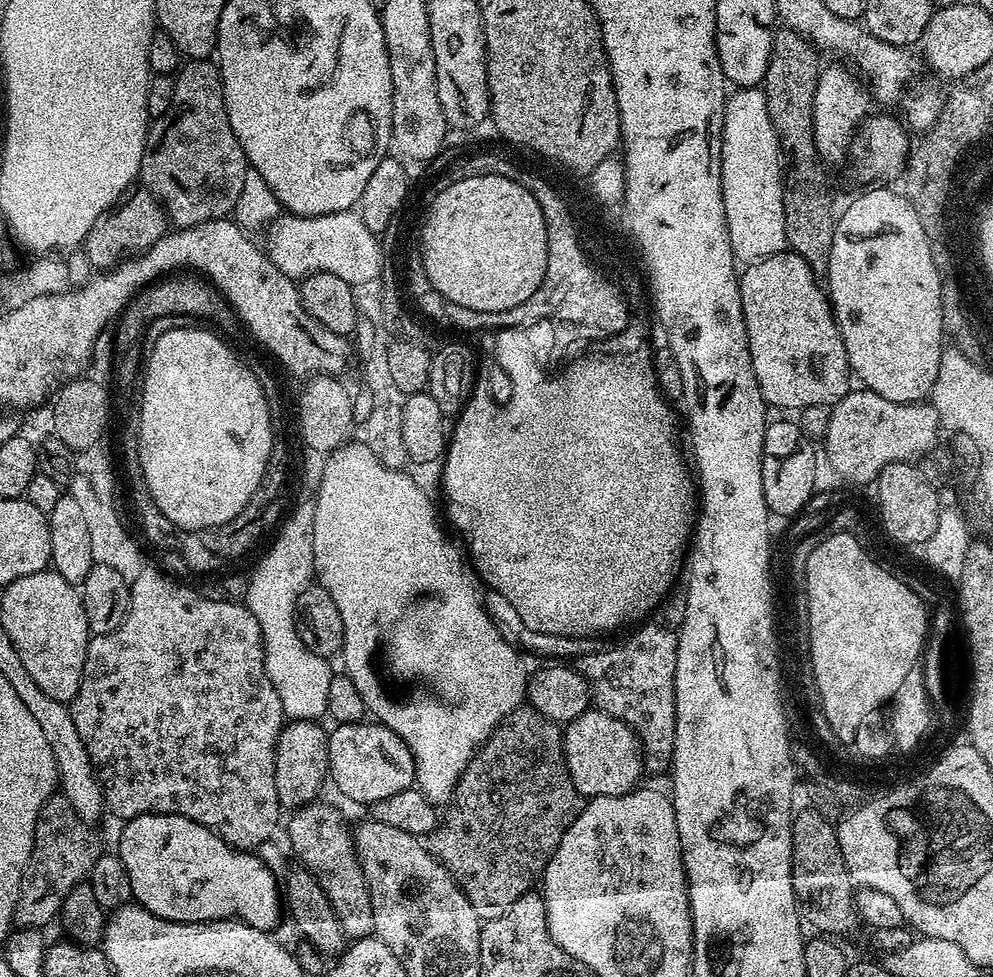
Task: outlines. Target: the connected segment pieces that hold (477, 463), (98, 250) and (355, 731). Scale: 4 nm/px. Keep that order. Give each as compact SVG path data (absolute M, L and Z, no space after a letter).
M639 352L629 357L601 357L592 362L582 362L568 369L564 376L556 377L546 388L524 386L528 384L528 378L524 376L524 370L509 374L516 393L512 408L505 413L505 418L493 421L489 428L485 428L484 424L471 414L461 415L455 421L456 429L451 429L450 439L442 457L444 500L448 503L448 520L464 535L468 552L472 555L481 578L489 584L487 587L502 594L504 602L512 604L514 610L518 610L518 618L522 618L522 622L526 622L530 630L555 636L597 638L596 636L602 635L603 632L612 632L623 624L635 625L648 618L643 616L655 613L664 603L664 597L673 591L672 579L679 572L681 575L685 567L690 541L694 536L694 525L698 519L698 488L694 483L689 461L687 464L680 453L680 440L676 437L676 416L672 413L673 405L660 391L652 365L652 353Z
M133 191L123 202L117 203L111 210L102 213L94 222L94 226L90 226L82 251L85 261L91 267L93 264L93 269L115 268L122 261L145 252L169 231L170 221L162 205L157 200L153 200L148 192L136 191Z
M368 723L336 724L334 730L328 732L328 771L331 783L336 783L336 788L342 795L365 806L377 804L382 798L390 798L390 794L398 794L398 790L413 787L415 780L412 779L418 775L416 763L406 742L384 724Z

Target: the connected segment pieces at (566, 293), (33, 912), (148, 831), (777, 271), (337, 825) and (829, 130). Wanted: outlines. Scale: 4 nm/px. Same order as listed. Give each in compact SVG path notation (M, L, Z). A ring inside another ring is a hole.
M493 157L492 168L497 176L514 177L519 184L526 186L534 198L538 198L538 206L542 206L542 214L546 218L548 227L548 269L542 278L542 286L526 298L521 308L511 308L505 312L475 312L466 310L466 306L458 306L449 300L444 301L442 314L439 319L446 322L452 328L461 328L464 332L476 332L479 328L512 328L512 321L517 321L520 316L536 318L538 316L560 316L567 320L585 321L604 332L616 331L616 328L624 323L624 307L620 298L609 284L603 284L599 276L585 264L584 256L581 256L577 248L576 236L573 235L572 224L569 219L573 216L573 209L568 209L568 204L543 180L532 172L516 173L516 168L508 160L502 157Z
M53 794L42 806L40 817L36 823L36 843L32 846L32 860L44 860L44 868L52 879L54 889L48 884L40 884L37 888L21 887L20 897L16 903L15 923L21 928L47 929L47 924L57 919L58 893L63 894L75 888L77 883L87 877L88 871L98 862L102 855L100 840L96 837L96 828L86 823L74 812L74 806L66 802L62 794Z
M151 812L127 821L120 832L118 855L126 874L130 874L132 900L163 920L183 924L205 924L208 920L230 920L235 917L258 930L271 933L280 920L282 892L276 889L277 873L269 868L259 855L248 850L237 850L211 832L206 826L194 822L189 816L167 816Z
M785 250L751 261L748 268L739 273L740 301L744 325L750 346L750 358L754 366L760 393L764 395L765 405L776 408L799 410L806 406L833 405L839 402L850 390L850 369L846 346L842 342L840 327L832 315L832 305L827 291L818 281L817 273L797 252Z
M313 802L295 809L287 817L288 840L300 855L299 863L317 879L326 898L330 900L334 914L348 938L370 936L374 932L374 910L370 902L370 890L362 874L360 859L356 853L354 832L344 821L344 816L332 804Z
M825 67L814 90L814 142L816 155L825 165L831 166L845 159L848 146L856 135L856 129L869 115L870 92L865 81L851 67Z

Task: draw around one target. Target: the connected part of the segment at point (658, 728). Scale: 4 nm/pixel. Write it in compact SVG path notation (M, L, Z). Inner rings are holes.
M645 623L645 628L637 627L633 636L625 638L621 644L613 648L593 650L586 656L579 657L578 670L587 678L592 689L592 698L599 711L610 714L615 720L625 720L640 740L642 749L642 768L645 773L669 771L674 750L674 734L676 733L676 687L674 686L674 670L676 669L677 633L663 623Z

